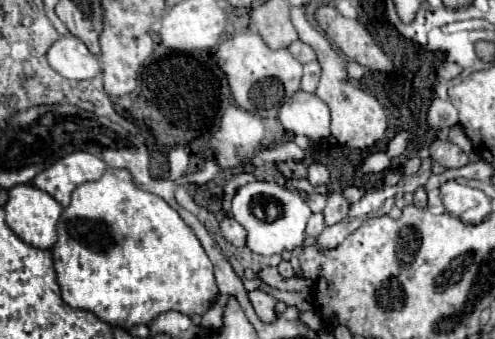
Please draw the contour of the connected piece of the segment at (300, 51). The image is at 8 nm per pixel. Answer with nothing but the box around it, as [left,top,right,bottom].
[289,41,317,63]

